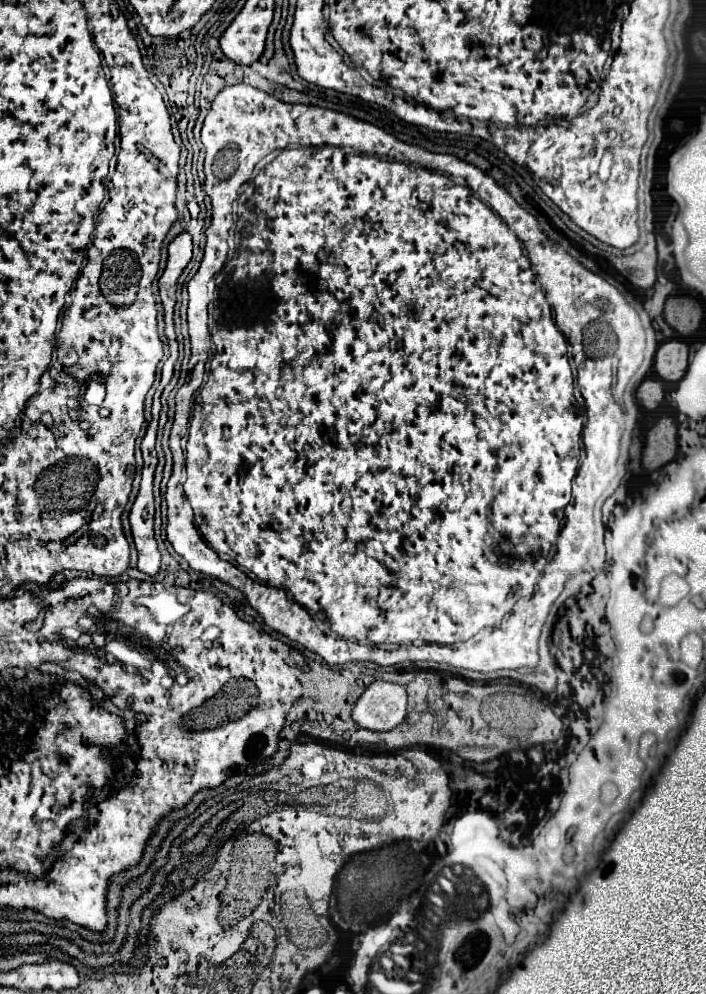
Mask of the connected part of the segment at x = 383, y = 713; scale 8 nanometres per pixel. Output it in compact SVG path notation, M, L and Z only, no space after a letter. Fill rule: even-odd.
M384 680L372 682L352 706L352 718L366 730L392 730L406 716L406 688Z

